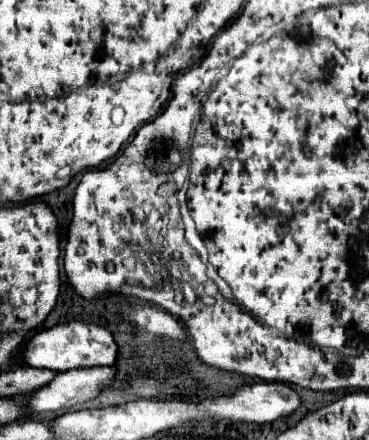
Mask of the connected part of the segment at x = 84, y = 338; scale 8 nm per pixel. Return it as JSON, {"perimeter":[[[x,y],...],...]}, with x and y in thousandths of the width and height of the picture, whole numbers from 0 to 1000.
{"perimeter":[[[209,727],[154,736],[149,745],[95,759],[62,795],[68,832],[133,836],[144,845],[176,845],[176,841],[241,836],[241,832],[301,832],[312,814],[317,814],[317,782],[306,777],[301,755],[263,736],[236,736],[236,732],[209,732]]]}

